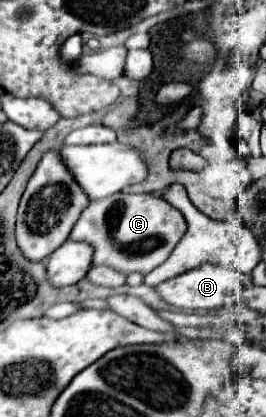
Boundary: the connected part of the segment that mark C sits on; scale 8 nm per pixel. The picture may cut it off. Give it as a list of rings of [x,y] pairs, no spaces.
[[[117,192],[103,200],[93,200],[79,216],[71,240],[87,242],[95,248],[95,266],[111,266],[119,272],[149,274],[153,268],[163,264],[173,252],[177,242],[183,238],[187,222],[183,214],[167,204],[163,198],[153,194],[125,194]]]

